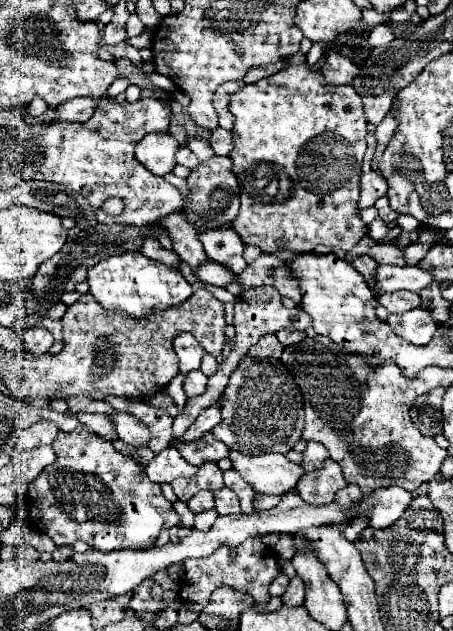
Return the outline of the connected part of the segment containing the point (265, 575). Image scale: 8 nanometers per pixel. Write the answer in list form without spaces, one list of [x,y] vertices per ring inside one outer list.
[[[251,538],[247,542],[241,542],[235,548],[237,556],[235,562],[229,560],[229,546],[221,546],[219,550],[215,550],[215,554],[207,556],[207,558],[189,558],[187,562],[183,562],[185,566],[185,574],[181,580],[181,588],[179,588],[179,596],[185,602],[197,602],[197,604],[207,604],[209,596],[215,588],[219,586],[231,586],[235,590],[247,592],[253,596],[253,600],[261,606],[265,606],[269,602],[269,584],[277,578],[279,574],[279,564],[277,564],[277,556],[273,554],[273,550],[267,550],[267,546],[261,542],[261,538]]]

